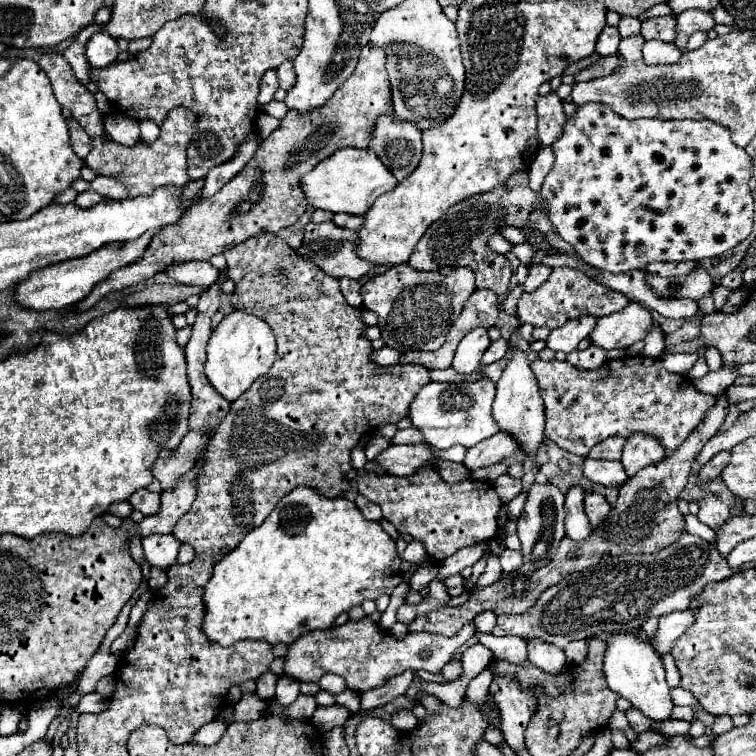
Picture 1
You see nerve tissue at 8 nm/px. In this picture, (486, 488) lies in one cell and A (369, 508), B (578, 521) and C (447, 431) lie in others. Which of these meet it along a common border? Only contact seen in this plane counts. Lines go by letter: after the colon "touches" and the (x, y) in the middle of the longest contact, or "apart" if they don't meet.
A: touches (373, 502)
B: apart
C: apart

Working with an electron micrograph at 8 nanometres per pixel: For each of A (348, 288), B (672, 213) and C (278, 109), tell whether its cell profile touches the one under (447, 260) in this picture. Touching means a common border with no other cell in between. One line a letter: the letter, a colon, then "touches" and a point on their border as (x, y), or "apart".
A: apart
B: touches (547, 207)
C: apart

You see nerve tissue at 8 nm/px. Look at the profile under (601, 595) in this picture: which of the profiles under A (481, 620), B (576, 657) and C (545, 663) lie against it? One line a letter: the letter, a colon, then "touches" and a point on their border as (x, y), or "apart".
A: touches (495, 624)
B: touches (574, 640)
C: touches (545, 642)

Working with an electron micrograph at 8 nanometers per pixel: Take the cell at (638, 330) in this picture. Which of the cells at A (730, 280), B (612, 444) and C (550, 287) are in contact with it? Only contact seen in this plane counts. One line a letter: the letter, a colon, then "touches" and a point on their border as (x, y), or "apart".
A: apart
B: apart
C: touches (616, 311)

